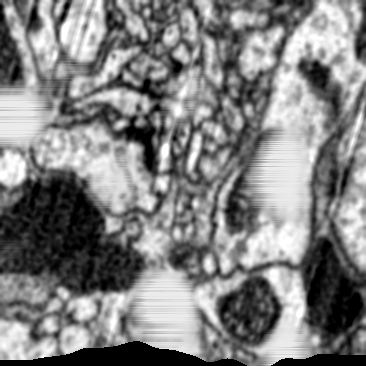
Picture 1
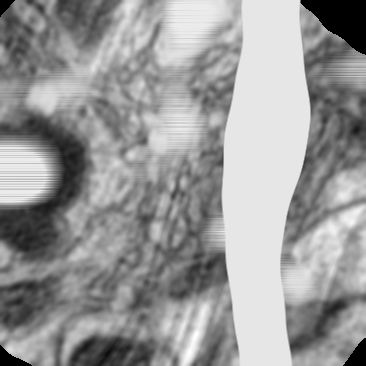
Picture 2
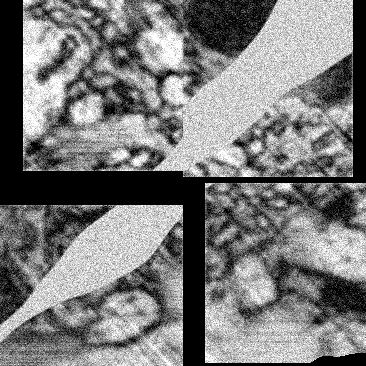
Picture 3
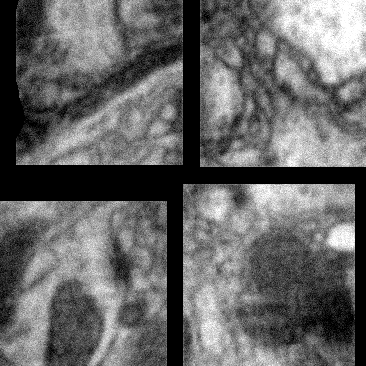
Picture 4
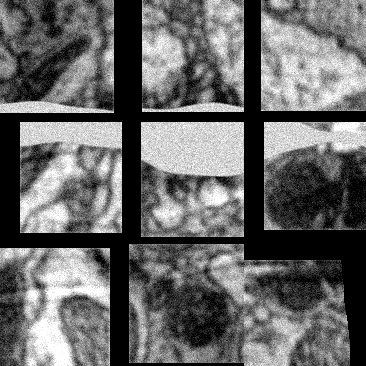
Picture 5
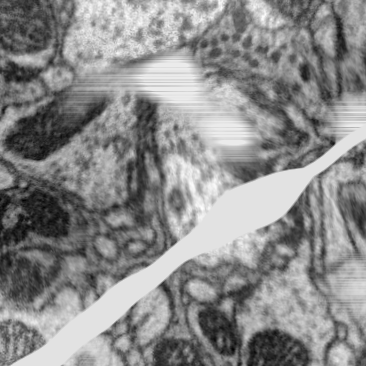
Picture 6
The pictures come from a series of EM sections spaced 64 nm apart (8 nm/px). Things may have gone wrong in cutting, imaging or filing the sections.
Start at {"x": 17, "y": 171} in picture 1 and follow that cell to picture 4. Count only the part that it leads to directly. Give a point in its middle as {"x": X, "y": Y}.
{"x": 346, "y": 239}

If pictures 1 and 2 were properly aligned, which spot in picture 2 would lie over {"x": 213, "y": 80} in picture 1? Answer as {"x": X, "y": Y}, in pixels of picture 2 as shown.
{"x": 216, "y": 177}

